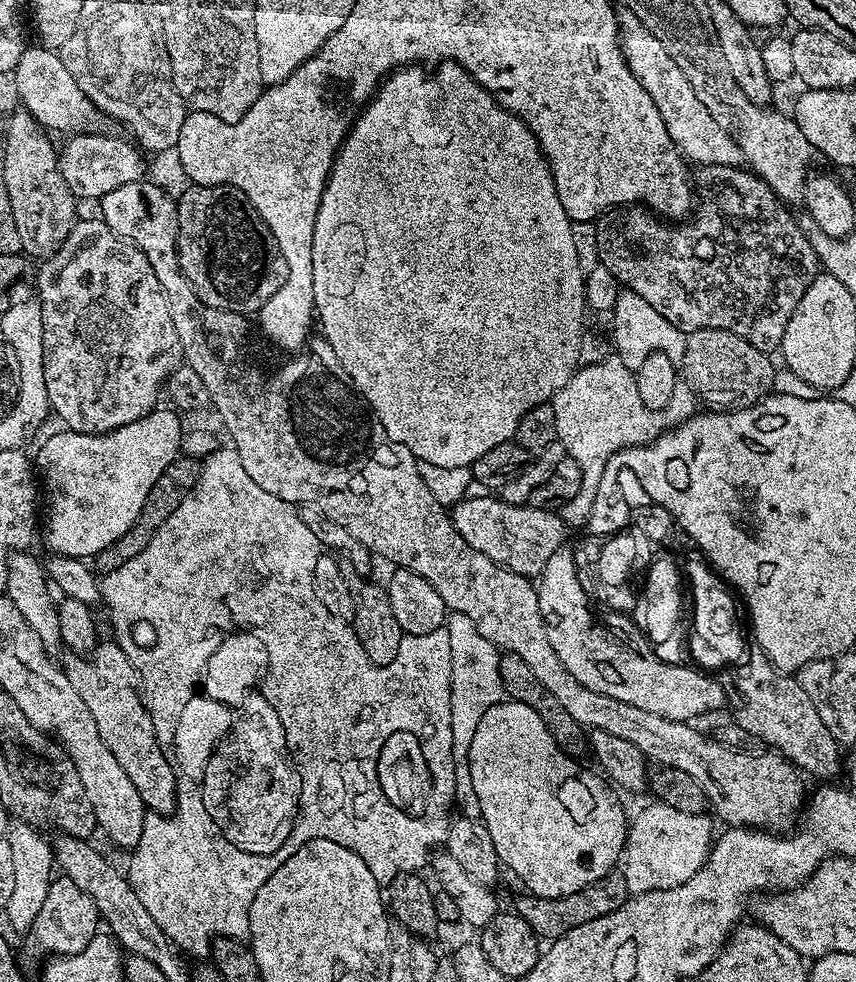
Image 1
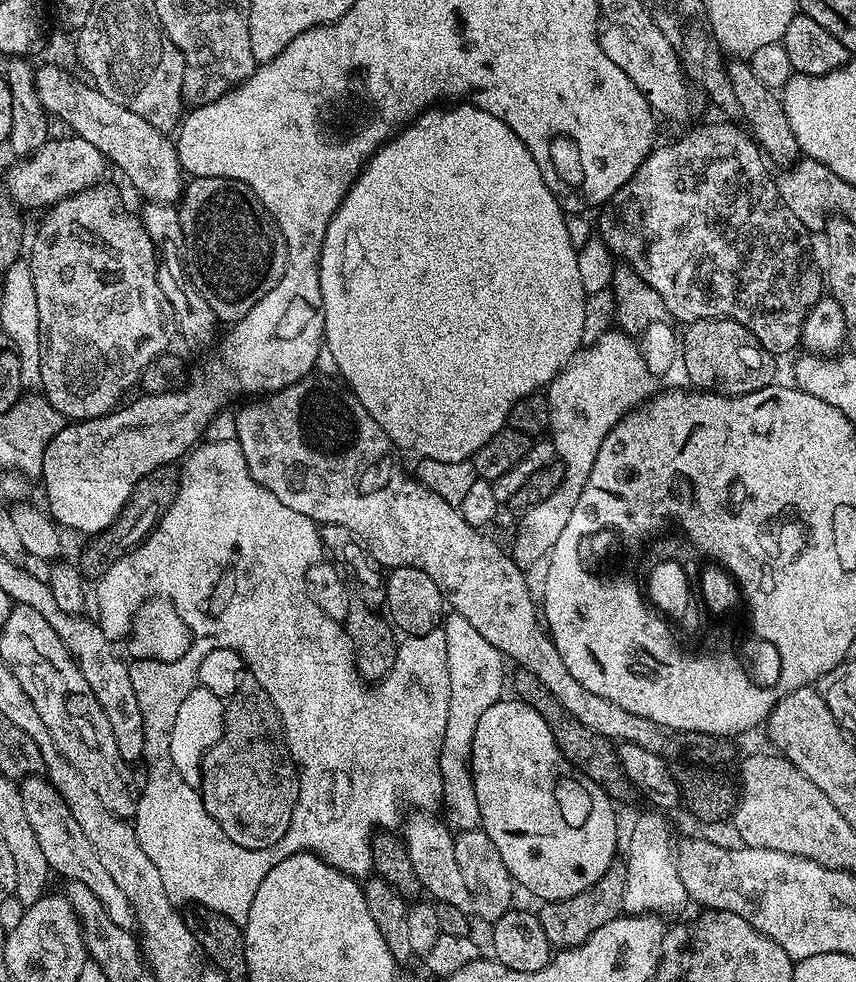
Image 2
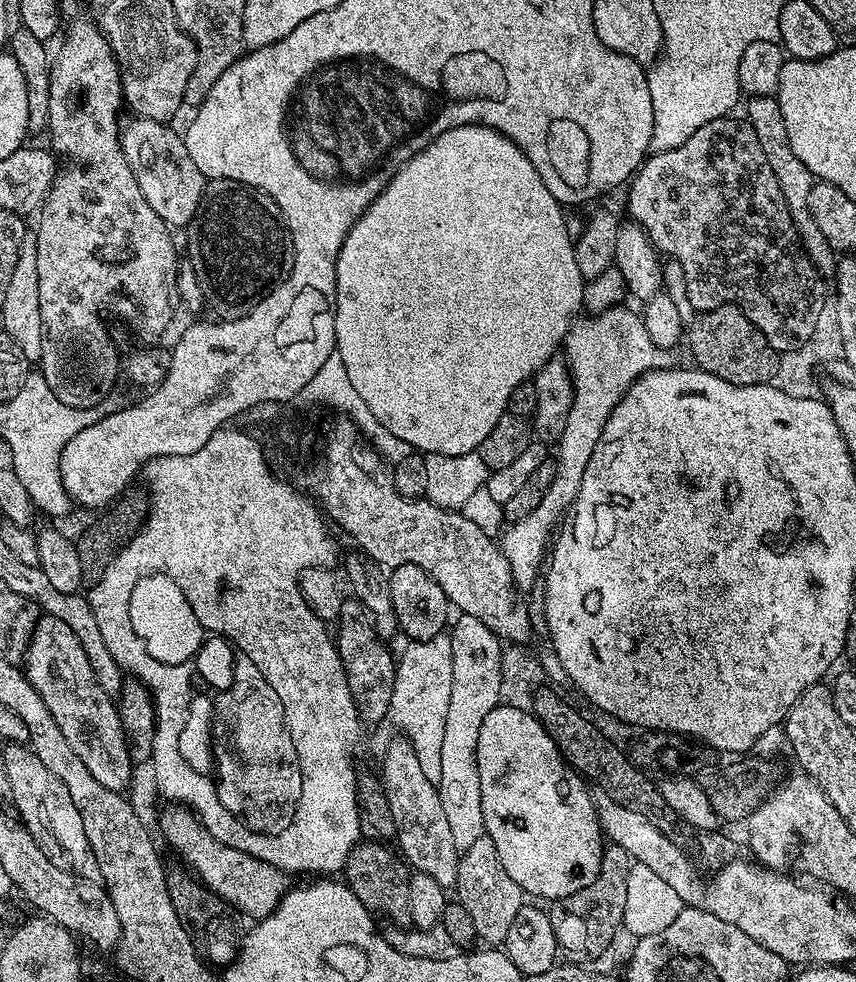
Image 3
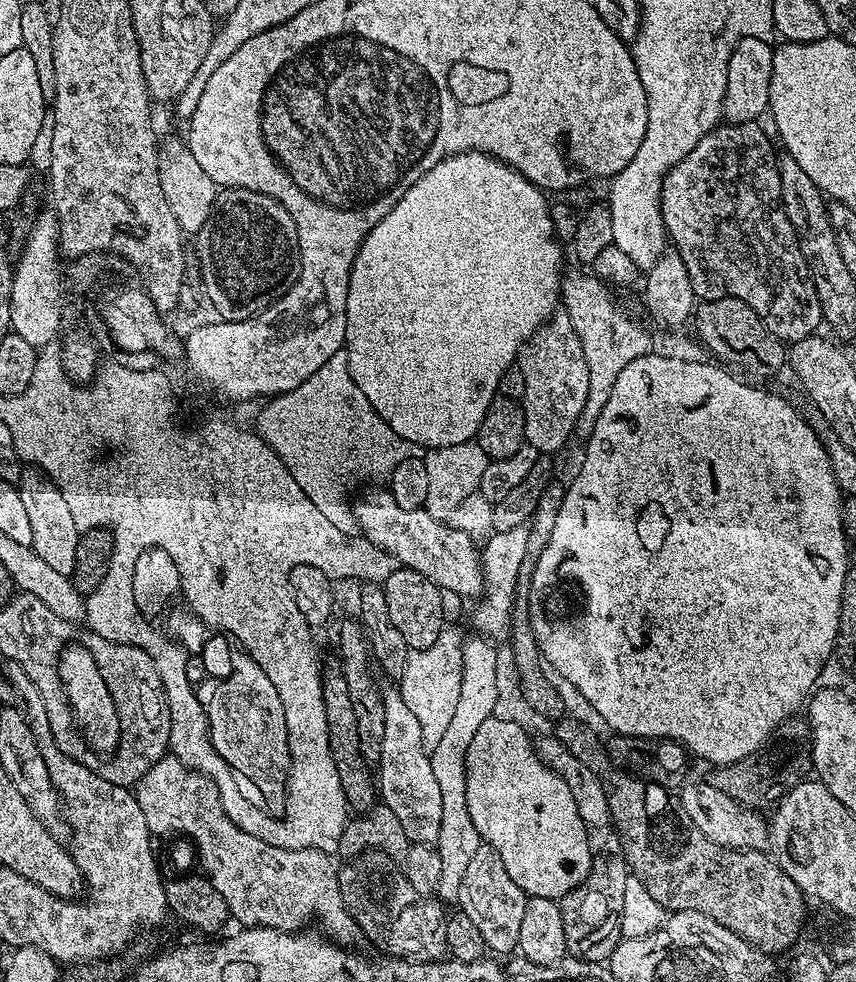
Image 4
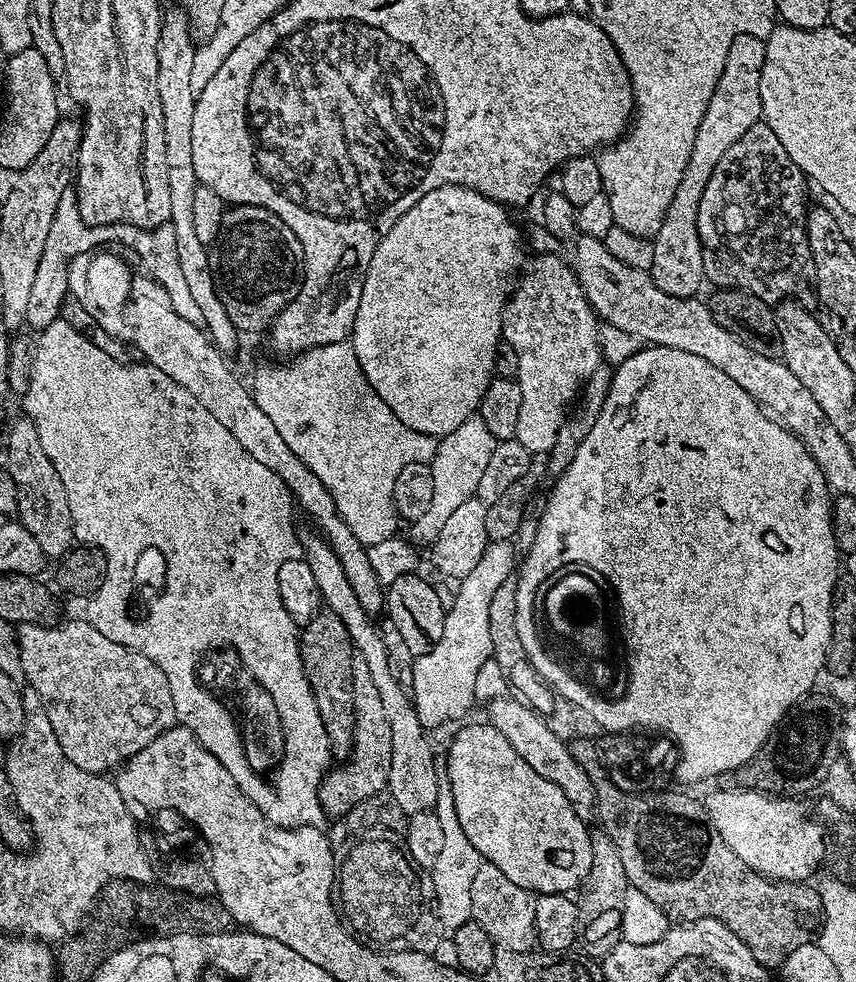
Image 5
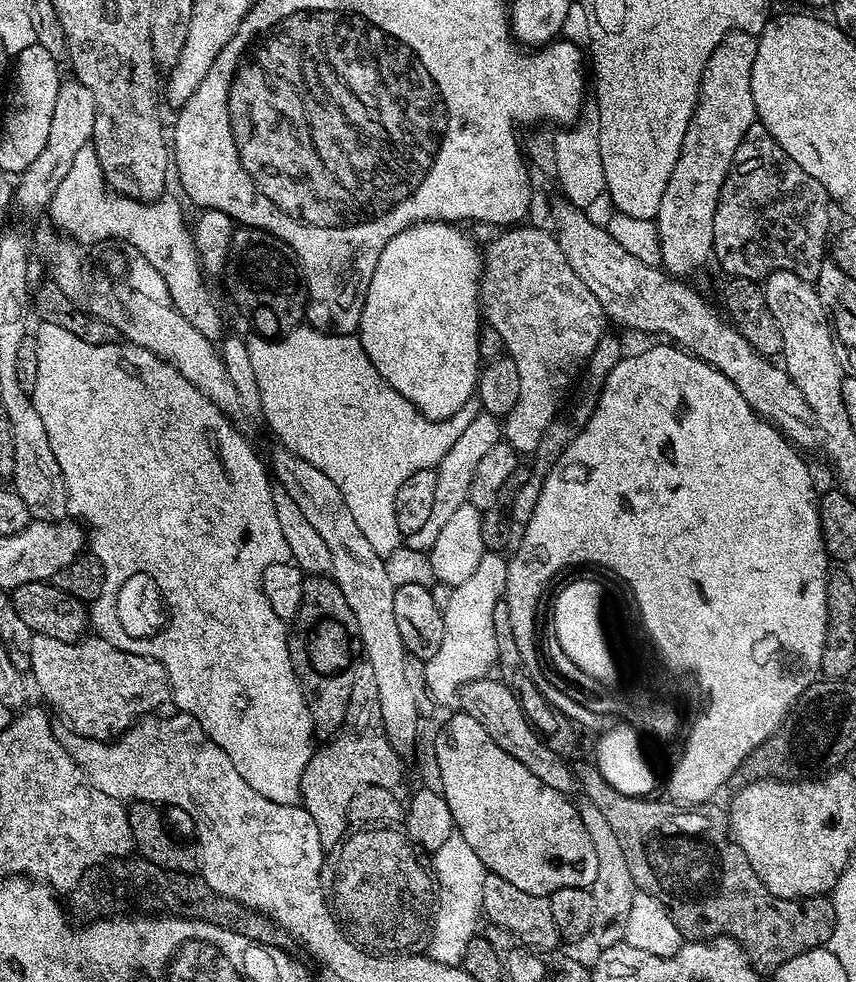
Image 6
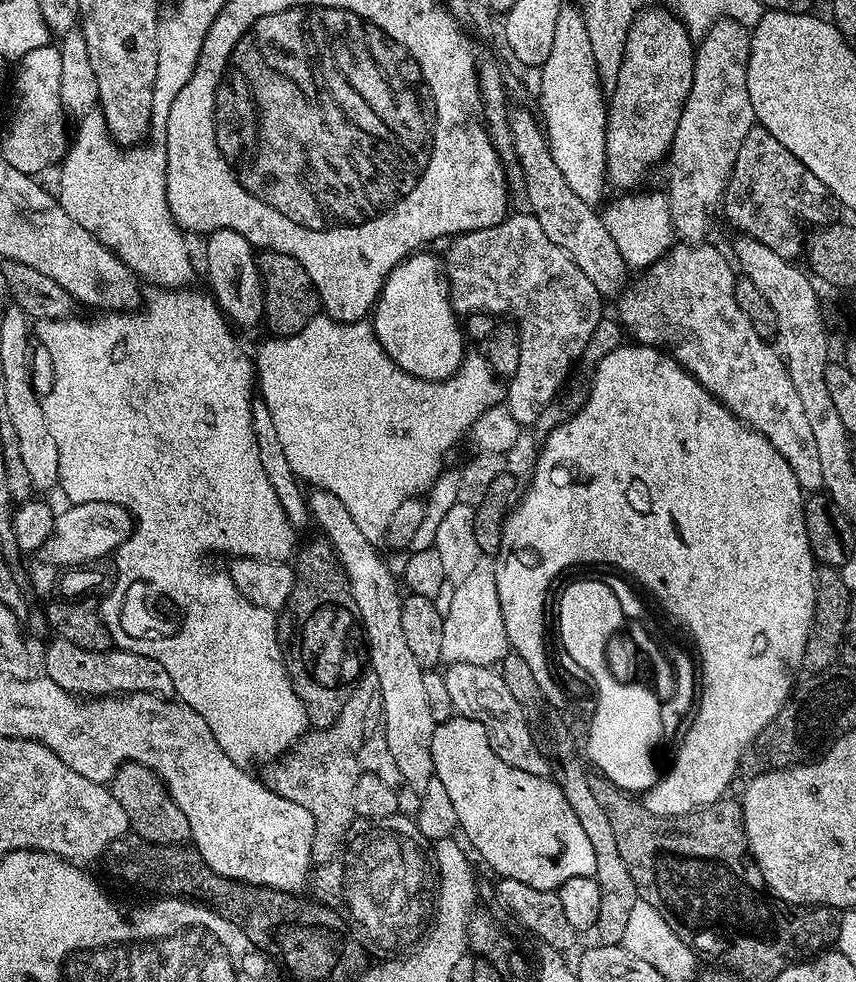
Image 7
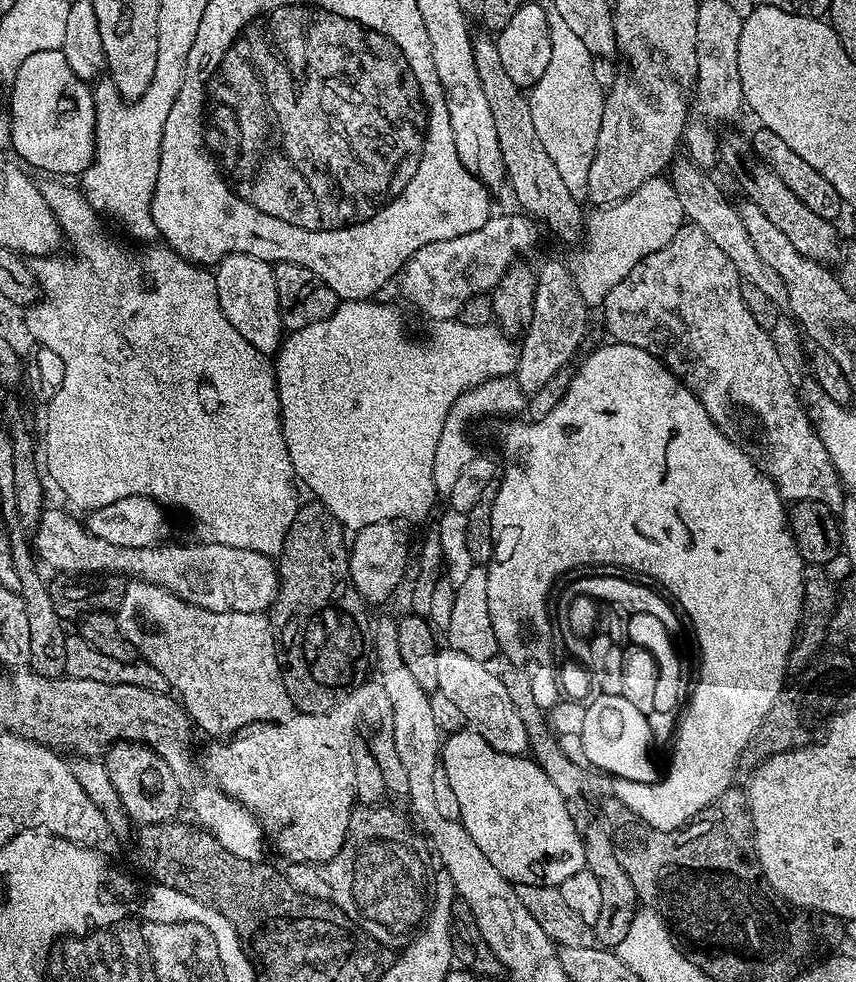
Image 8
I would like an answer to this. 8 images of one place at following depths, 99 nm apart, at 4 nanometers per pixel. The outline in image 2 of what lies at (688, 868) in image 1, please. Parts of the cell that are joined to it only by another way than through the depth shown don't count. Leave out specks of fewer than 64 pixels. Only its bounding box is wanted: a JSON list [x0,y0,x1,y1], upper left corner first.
[624,810,690,914]

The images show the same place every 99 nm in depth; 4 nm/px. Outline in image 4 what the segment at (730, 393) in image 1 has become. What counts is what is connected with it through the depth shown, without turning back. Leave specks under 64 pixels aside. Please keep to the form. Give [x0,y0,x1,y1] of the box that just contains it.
[694,296,785,377]

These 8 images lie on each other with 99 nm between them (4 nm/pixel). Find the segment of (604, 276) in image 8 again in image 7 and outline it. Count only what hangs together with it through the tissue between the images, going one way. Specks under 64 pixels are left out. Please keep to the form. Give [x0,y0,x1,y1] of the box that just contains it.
[604,191,674,270]

